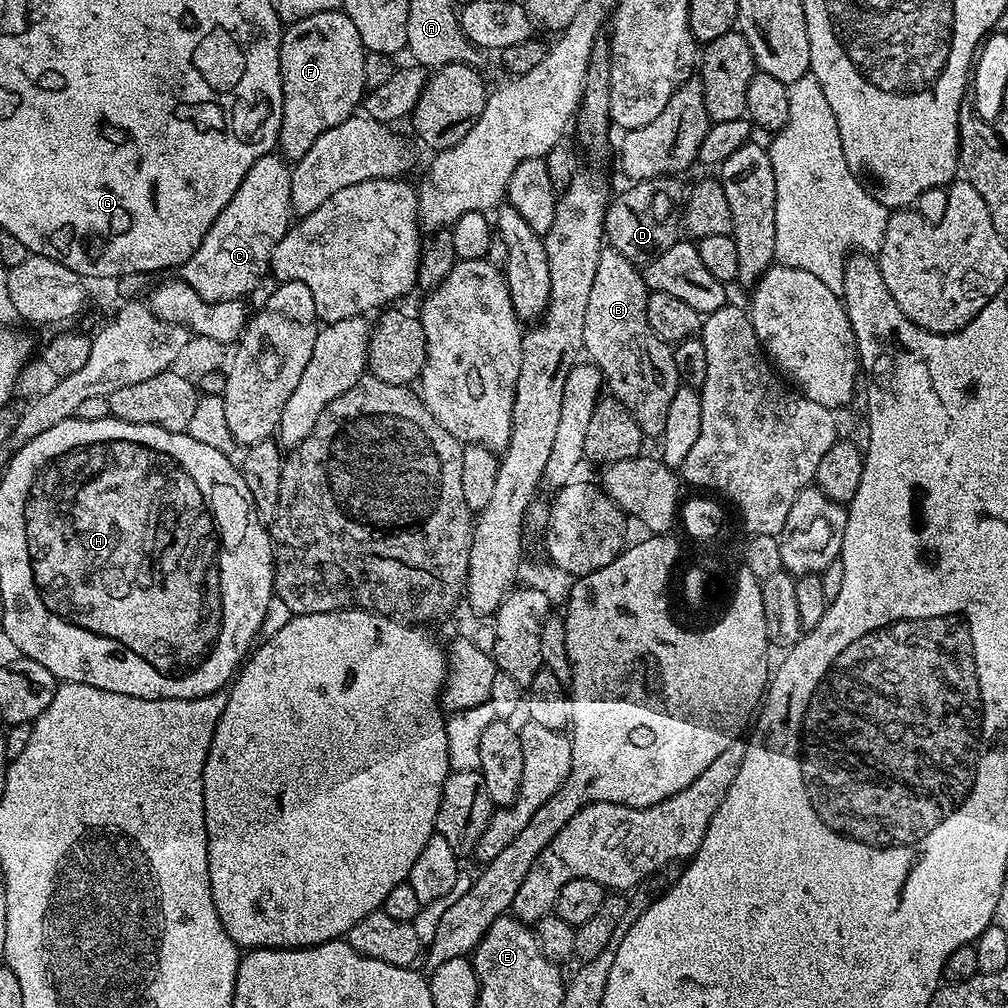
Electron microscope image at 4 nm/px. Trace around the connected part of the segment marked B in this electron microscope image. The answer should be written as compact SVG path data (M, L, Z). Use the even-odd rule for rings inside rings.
M606 246L599 255L597 273L594 274L593 289L590 290L589 305L586 308L584 349L587 357L600 369L611 395L624 404L629 413L638 422L639 428L649 439L663 437L666 418L670 404L680 387L678 375L680 369L676 364L673 347L653 332L649 326L648 293L643 273L637 265L623 258L622 254Z

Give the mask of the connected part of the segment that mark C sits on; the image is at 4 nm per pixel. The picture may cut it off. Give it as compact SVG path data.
M277 153L264 155L247 171L242 185L238 186L234 197L226 204L221 214L207 231L206 237L180 268L180 278L191 286L200 298L208 303L243 299L254 290L262 277L268 274L274 246L285 236L292 224L292 199L290 182L292 181L291 165Z

